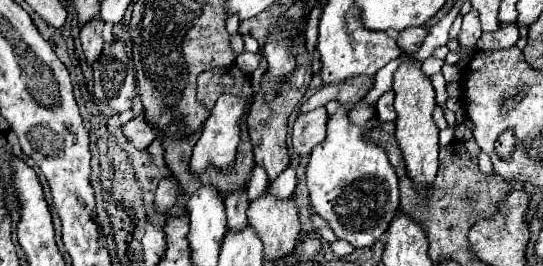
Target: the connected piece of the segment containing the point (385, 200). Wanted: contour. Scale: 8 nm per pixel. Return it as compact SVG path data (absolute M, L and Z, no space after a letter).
M340 105L336 115L328 121L324 143L312 149L306 165L306 187L314 213L330 223L338 239L360 249L374 245L384 235L396 215L400 197L398 179L384 149L364 141L364 133L380 125L380 121L374 119L368 127L354 127L348 123L348 111L348 105Z

